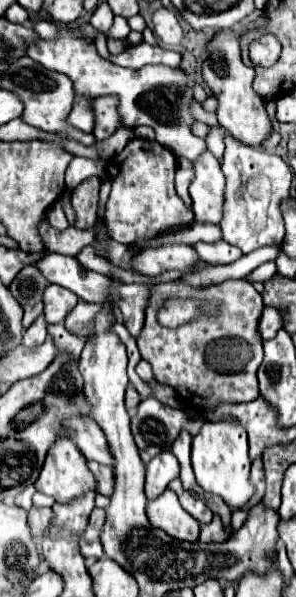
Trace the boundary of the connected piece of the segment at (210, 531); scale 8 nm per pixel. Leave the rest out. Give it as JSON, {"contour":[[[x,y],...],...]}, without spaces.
{"contour":[[[213,516],[213,520],[209,524],[201,526],[201,542],[225,542],[229,538],[229,534],[225,532],[219,516]]]}

